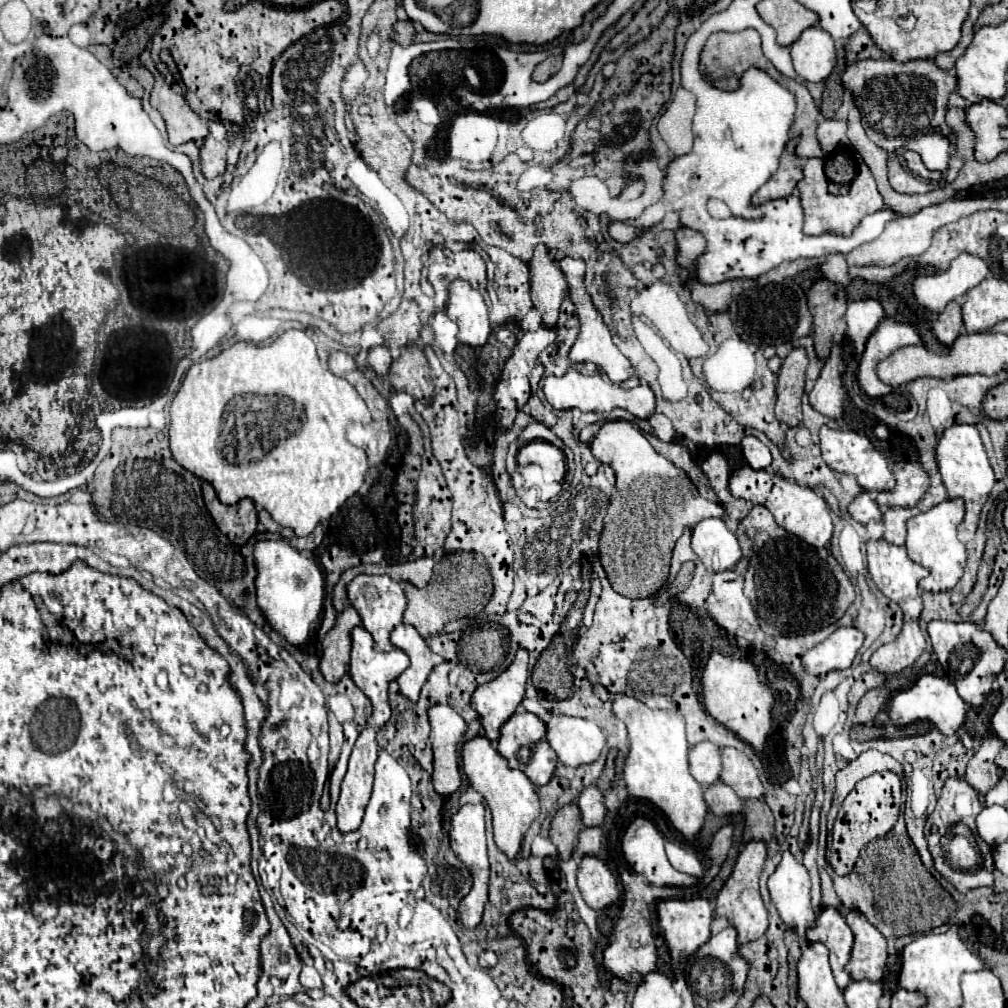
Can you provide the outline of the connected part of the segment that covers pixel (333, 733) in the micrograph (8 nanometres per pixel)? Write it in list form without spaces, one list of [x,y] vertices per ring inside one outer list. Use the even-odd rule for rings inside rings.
[[[329,711],[329,737],[331,737],[331,751],[329,751],[329,769],[335,767],[339,753],[341,753],[341,745],[343,745],[343,727],[341,723],[335,719],[335,715]]]

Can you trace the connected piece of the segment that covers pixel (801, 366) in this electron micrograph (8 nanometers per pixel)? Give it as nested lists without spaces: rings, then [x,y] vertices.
[[[795,347],[783,361],[777,381],[775,415],[781,423],[795,427],[801,421],[801,397],[805,389],[805,371],[809,365],[807,351]]]

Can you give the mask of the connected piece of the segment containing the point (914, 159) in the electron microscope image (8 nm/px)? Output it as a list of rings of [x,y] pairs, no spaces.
[[[903,151],[903,157],[905,157],[905,161],[907,161],[909,171],[913,171],[917,177],[923,177],[923,179],[929,179],[929,181],[935,181],[935,183],[939,183],[939,181],[943,179],[941,173],[929,171],[929,169],[921,163],[921,157],[919,157],[915,151]]]

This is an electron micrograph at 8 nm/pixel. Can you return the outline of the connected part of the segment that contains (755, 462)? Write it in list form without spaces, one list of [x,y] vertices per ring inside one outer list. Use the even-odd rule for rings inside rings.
[[[745,437],[741,441],[741,447],[743,447],[743,457],[751,469],[759,471],[771,465],[771,453],[757,437]]]

